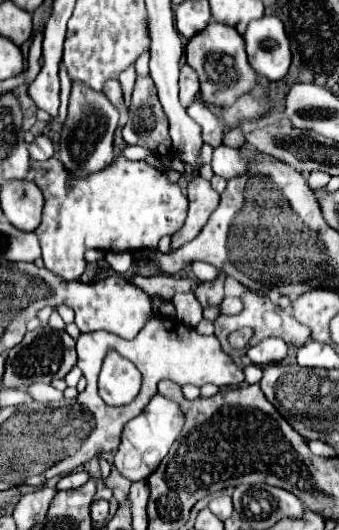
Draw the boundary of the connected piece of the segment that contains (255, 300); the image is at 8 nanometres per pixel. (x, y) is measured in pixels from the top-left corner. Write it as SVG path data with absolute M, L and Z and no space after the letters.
M248 292L244 296L244 310L236 316L220 316L214 320L214 326L216 326L216 338L220 340L220 346L222 350L228 354L228 356L240 356L240 350L232 350L230 344L228 344L228 334L238 330L238 328L244 328L244 326L250 326L254 330L254 338L250 340L248 346L254 346L258 342L262 342L264 338L282 338L286 344L294 344L294 346L302 346L308 338L310 338L310 330L306 326L302 326L296 318L292 318L286 310L278 308L276 304L270 302L268 296L260 296L260 294L254 294L254 292Z

